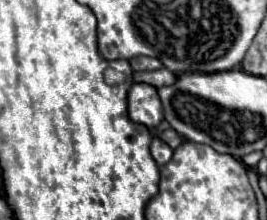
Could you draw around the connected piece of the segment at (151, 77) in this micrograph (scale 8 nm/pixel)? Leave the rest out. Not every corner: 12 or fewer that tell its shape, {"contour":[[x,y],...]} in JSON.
{"contour":[[167,68],[133,74],[135,82],[147,82],[155,88],[171,86],[177,74]]}

